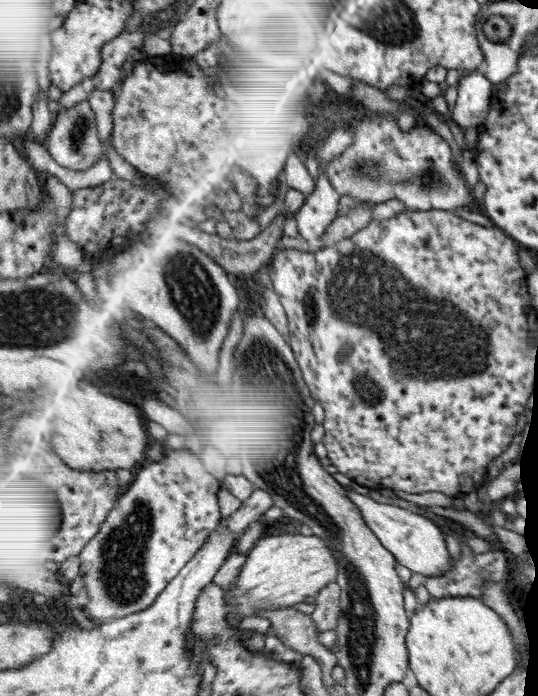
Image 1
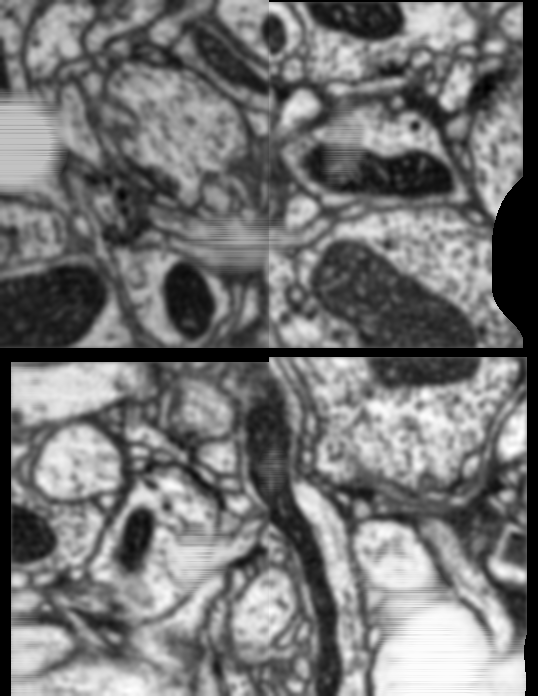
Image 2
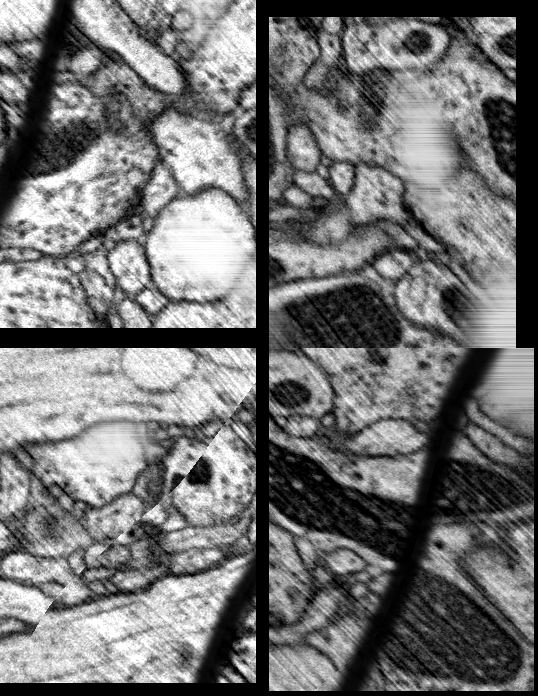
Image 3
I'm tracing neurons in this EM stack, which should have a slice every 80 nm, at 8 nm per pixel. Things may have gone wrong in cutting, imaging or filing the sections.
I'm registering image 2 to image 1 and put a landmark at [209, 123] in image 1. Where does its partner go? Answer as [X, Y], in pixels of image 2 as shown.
[204, 118]

